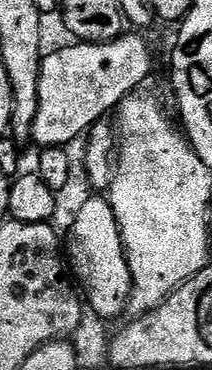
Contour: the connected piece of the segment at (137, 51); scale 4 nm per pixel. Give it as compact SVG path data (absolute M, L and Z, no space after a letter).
M126 32L120 38L111 40L110 42L83 42L80 40L74 41L74 46L61 46L58 50L53 50L44 55L41 59L41 71L39 72L39 110L35 112L35 124L33 125L32 141L38 142L38 147L48 148L51 146L60 146L64 148L69 140L73 140L75 136L80 134L88 134L98 122L108 119L109 113L116 111L121 105L121 101L129 97L130 94L140 91L141 86L149 78L149 73L153 70L153 50L149 47L149 42L144 38L144 33L141 32Z

